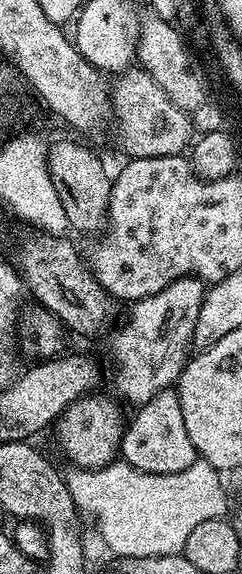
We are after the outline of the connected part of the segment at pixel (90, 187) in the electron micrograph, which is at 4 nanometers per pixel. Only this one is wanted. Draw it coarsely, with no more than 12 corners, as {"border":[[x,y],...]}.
{"border":[[48,145],[47,166],[72,231],[97,234],[113,181],[85,145]]}

